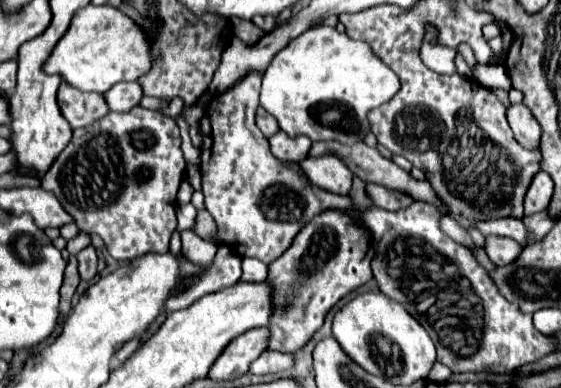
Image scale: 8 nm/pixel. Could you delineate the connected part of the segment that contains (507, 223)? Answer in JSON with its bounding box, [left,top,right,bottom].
[476,217,530,247]

